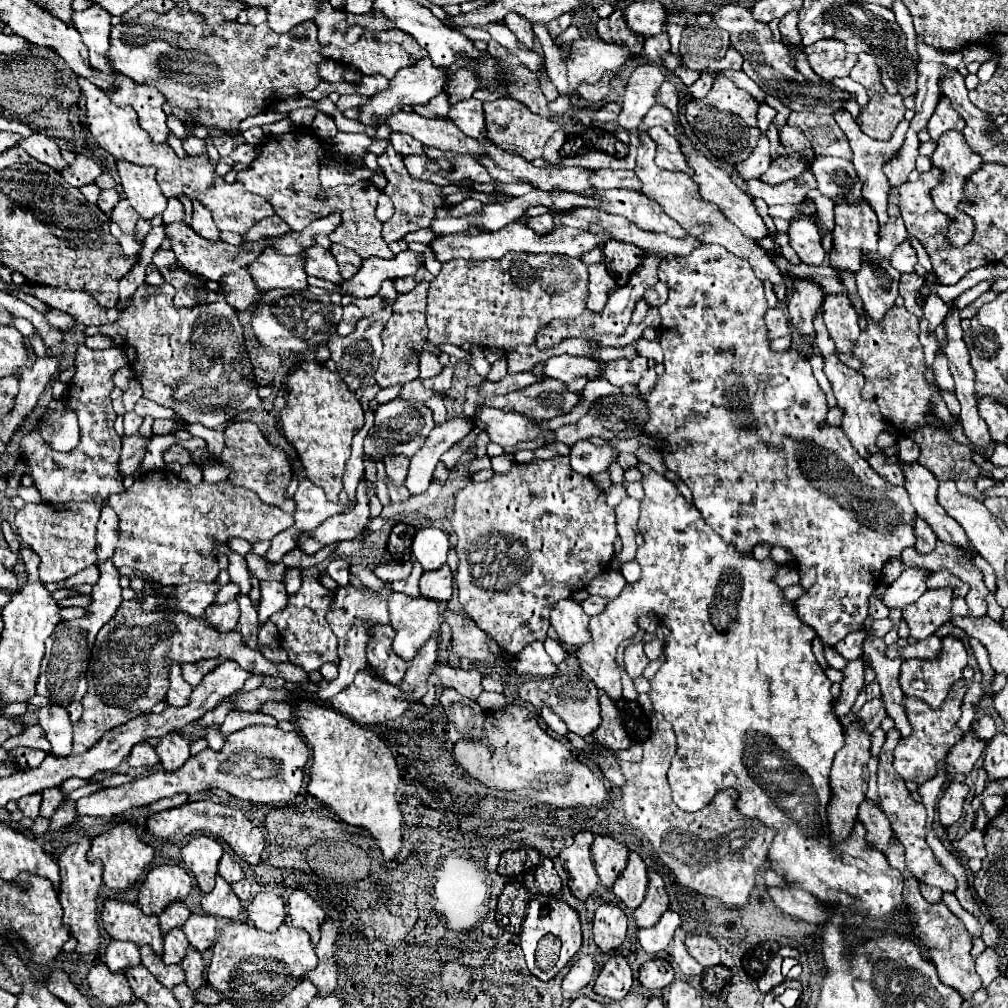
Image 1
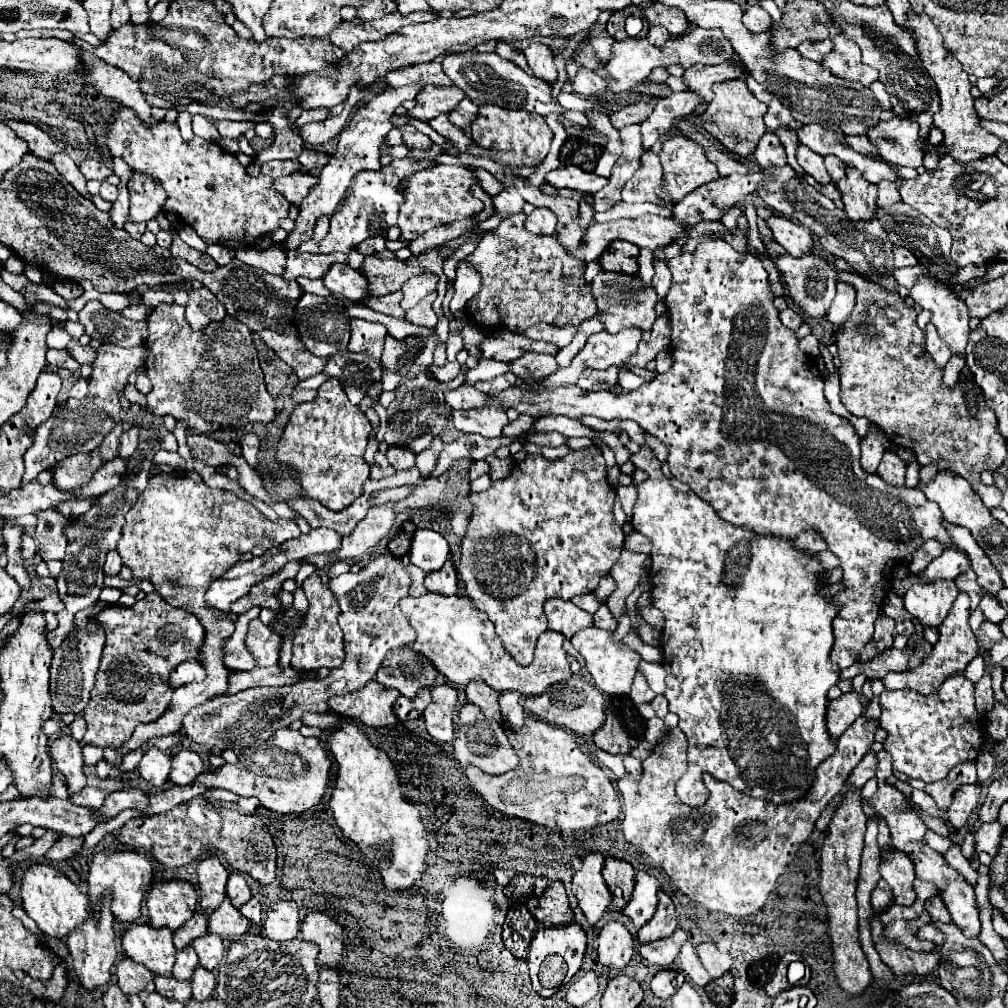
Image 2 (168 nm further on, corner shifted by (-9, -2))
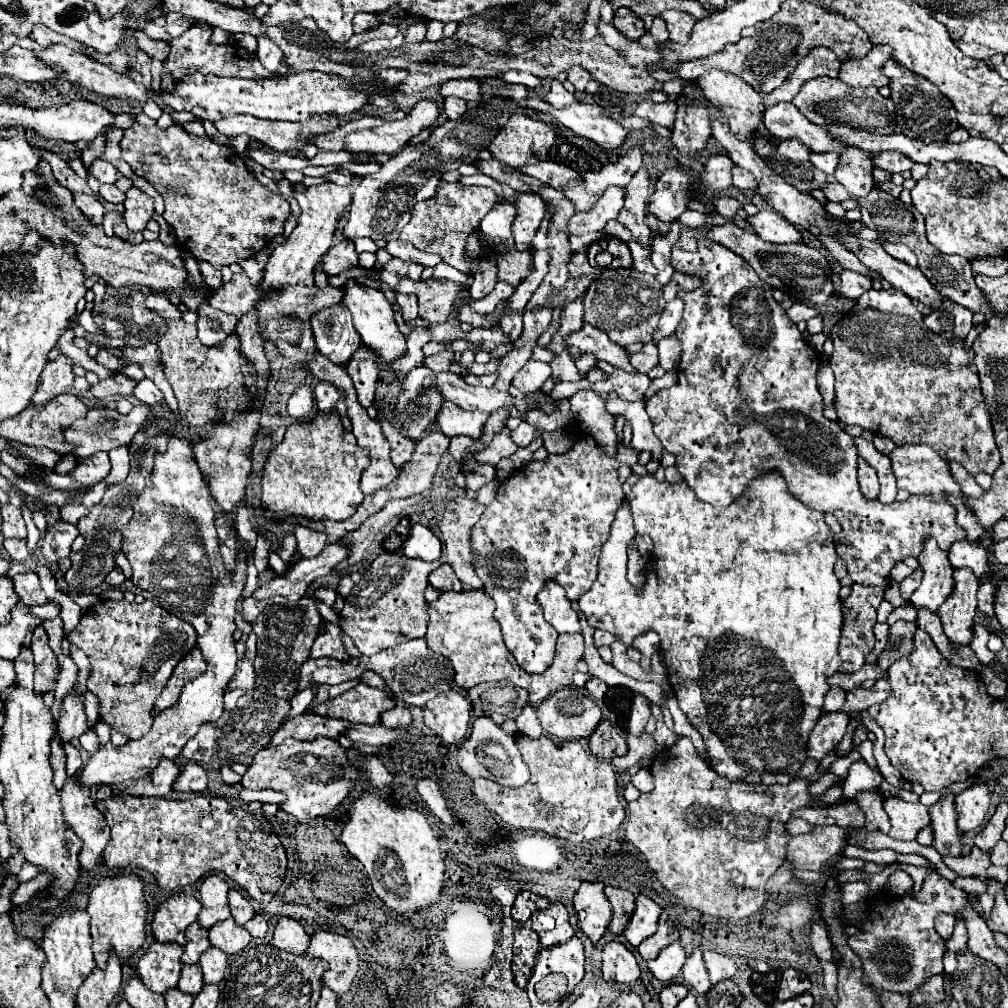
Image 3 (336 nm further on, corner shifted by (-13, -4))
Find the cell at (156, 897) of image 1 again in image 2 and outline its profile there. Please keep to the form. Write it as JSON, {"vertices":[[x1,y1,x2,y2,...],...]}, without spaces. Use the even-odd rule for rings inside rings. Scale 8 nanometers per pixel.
{"vertices":[[166,880,156,884,148,894,148,916,154,928,168,926,176,930,182,926,196,910,198,894,190,882]]}

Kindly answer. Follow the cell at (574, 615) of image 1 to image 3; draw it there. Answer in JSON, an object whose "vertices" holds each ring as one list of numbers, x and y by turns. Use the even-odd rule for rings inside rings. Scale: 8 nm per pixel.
{"vertices":[[546,580,544,588,536,594,536,602,542,608,544,620,556,628,558,634,580,632,578,614,572,610,564,588,556,580]]}

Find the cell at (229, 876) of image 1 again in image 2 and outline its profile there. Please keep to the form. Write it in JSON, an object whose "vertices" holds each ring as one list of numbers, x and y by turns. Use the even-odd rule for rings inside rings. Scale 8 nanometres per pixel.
{"vertices":[[240,872,230,874,228,884,226,884,226,894,228,894,228,898,232,900,232,904,236,908,240,908,244,902,248,902,248,898,252,898,250,886,248,886,248,882,244,880,244,876]]}

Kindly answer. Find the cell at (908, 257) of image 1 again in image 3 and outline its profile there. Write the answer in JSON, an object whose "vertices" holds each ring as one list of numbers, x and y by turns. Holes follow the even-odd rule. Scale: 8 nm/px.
{"vertices":[[884,242,882,246,884,246,884,250,886,250,892,258,896,258,896,260,900,260,900,262,904,262,904,264,908,264,908,266,916,266,916,264,918,264,918,262,916,262,916,254,912,254,904,244]]}

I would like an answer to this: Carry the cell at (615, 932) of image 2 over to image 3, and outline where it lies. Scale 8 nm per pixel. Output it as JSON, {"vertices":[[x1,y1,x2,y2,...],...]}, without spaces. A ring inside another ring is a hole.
{"vertices":[[608,942,602,952,602,978,606,982,630,984,640,978,634,954,620,942]]}

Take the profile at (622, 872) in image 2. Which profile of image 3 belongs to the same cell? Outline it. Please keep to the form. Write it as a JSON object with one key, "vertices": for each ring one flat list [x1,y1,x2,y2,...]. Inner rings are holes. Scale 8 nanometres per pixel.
{"vertices":[[606,886,606,898,612,904,612,922,610,922,610,932,612,934,622,934,630,922,630,916,634,912,634,894,628,890,618,890,612,886]]}

